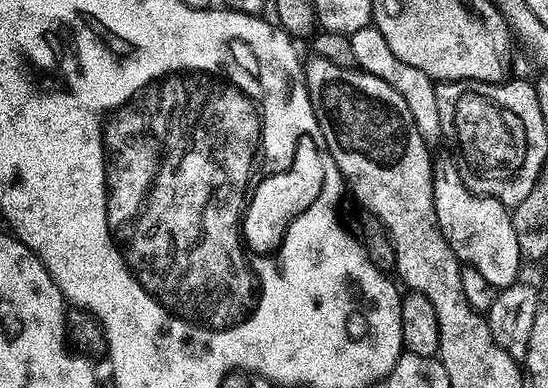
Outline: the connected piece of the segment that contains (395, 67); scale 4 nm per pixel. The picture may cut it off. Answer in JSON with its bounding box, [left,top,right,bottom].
[349,25,441,144]

